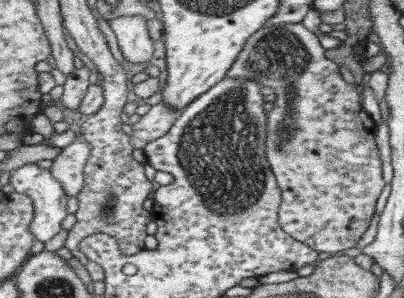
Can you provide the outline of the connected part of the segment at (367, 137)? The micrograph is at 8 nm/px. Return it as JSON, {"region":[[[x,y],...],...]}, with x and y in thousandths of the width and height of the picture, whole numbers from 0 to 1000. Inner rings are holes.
{"region":[[[698,77],[676,81],[636,104],[601,154],[589,178],[577,218],[569,221],[559,258],[582,258],[616,265],[616,272],[636,272],[651,292],[671,292],[678,299],[683,352],[678,369],[661,379],[661,480],[656,507],[661,507],[661,534],[671,554],[671,574],[683,597],[686,621],[698,648],[696,688],[688,701],[688,738],[705,782],[713,782],[745,815],[755,815],[765,829],[787,846],[804,842],[829,856],[837,842],[879,829],[884,812],[899,795],[903,775],[913,762],[913,748],[923,721],[928,721],[928,688],[933,668],[955,614],[948,597],[948,550],[943,550],[943,523],[933,503],[933,477],[928,477],[933,419],[916,386],[901,369],[894,349],[894,326],[879,295],[879,282],[859,279],[844,245],[837,218],[804,185],[804,164],[795,158],[790,131],[748,77]]]}

